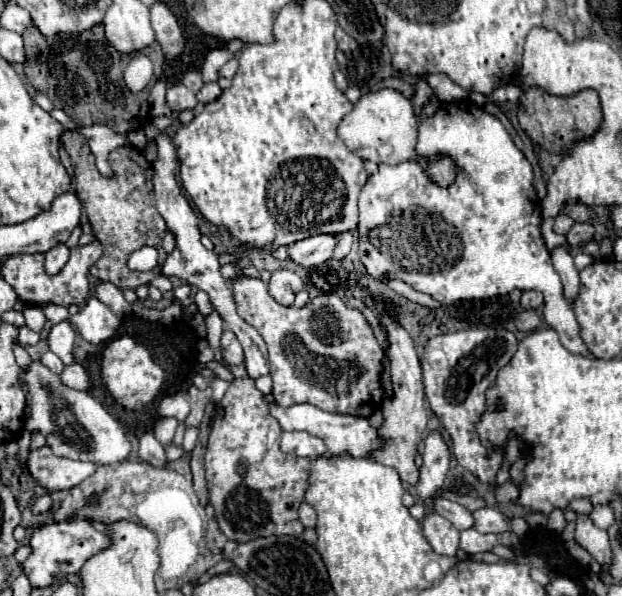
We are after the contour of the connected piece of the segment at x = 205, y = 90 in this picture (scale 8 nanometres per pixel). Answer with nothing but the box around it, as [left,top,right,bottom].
[198,83,222,103]

